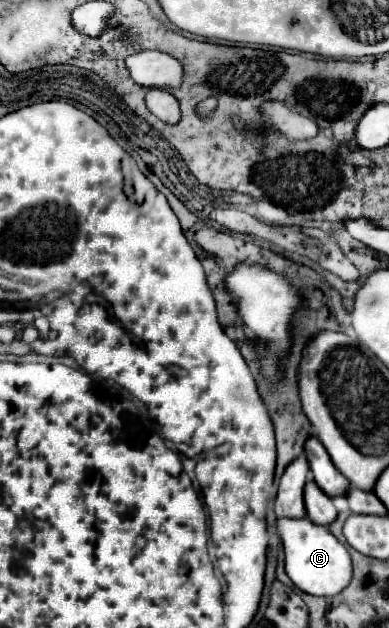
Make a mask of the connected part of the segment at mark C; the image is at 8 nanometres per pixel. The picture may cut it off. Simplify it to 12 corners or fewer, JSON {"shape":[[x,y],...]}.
{"shape":[[277,518],[291,582],[335,596],[351,582],[347,548],[319,524]]}

